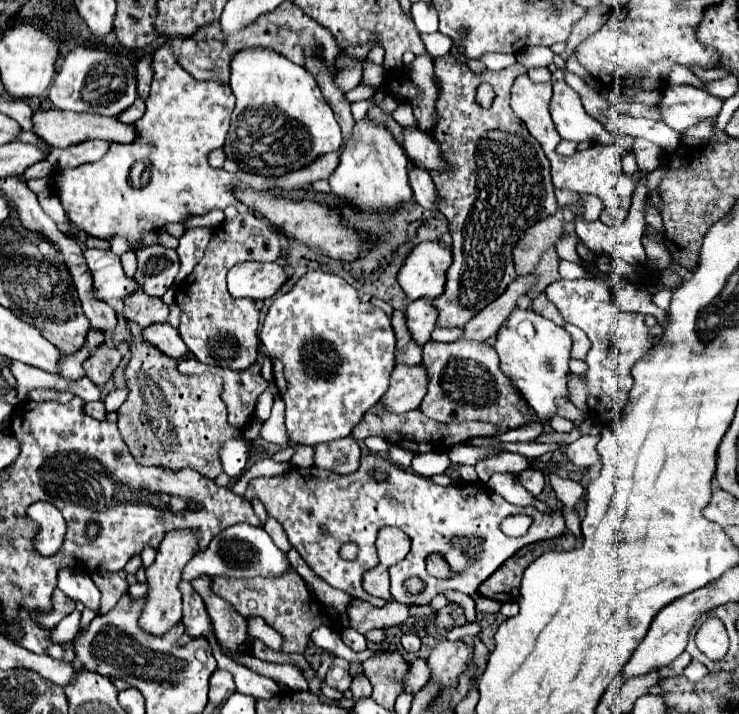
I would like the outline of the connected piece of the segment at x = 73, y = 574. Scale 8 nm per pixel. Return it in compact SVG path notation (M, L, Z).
M63 568L59 572L59 584L57 584L69 598L83 602L87 608L99 610L99 590L95 588L93 580L81 572L81 570L71 570Z

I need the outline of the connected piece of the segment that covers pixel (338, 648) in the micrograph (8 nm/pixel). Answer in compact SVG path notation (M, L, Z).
M319 626L313 634L311 640L317 648L327 648L331 652L335 652L339 658L344 658L348 662L361 662L369 659L373 654L377 653L375 650L367 648L366 650L355 653L351 648L347 648L343 644L343 640L339 638L339 634L335 634L329 626Z

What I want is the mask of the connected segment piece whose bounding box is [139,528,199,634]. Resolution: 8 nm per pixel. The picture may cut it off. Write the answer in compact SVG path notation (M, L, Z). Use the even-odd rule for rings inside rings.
M183 528L165 534L161 546L157 548L155 562L147 568L149 594L147 594L147 606L143 608L143 614L139 618L139 626L149 634L165 634L175 622L181 620L181 608L183 608L181 590L179 590L181 572L187 566L187 562L197 554L197 550L199 550L199 530Z

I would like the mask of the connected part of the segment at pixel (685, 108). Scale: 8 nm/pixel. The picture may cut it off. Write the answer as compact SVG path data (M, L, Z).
M667 86L657 110L669 128L683 134L683 130L695 122L717 116L721 106L721 98L715 98L695 86Z

